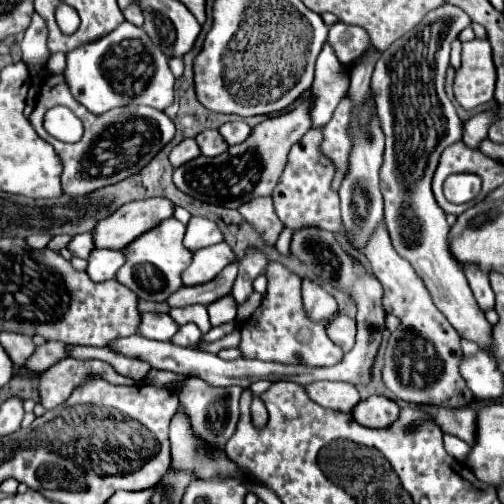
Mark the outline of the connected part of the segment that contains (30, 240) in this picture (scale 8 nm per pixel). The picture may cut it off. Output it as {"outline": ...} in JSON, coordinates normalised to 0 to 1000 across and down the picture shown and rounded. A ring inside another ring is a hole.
{"outline":[[[63,464],[63,468],[52,472],[52,484],[63,496],[83,496],[83,492],[91,492],[95,480],[99,480],[99,468],[95,464]]]}

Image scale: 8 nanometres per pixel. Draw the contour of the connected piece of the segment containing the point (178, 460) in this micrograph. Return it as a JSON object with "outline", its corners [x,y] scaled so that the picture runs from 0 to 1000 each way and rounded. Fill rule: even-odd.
{"outline":[[[357,802],[353,806],[353,817],[345,821],[341,829],[341,841],[337,841],[337,881],[341,881],[341,921],[337,929],[341,933],[365,933],[365,937],[377,937],[385,948],[425,948],[425,944],[437,944],[437,948],[468,948],[476,952],[480,960],[496,964],[496,952],[500,952],[500,940],[480,929],[476,921],[468,921],[464,913],[452,909],[452,901],[429,885],[417,885],[413,877],[405,877],[381,849],[381,837],[373,829],[373,817],[369,810]]]}

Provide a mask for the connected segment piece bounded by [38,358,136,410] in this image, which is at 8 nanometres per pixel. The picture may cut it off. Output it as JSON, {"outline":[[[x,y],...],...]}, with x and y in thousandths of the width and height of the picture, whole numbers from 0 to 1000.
{"outline":[[[127,710],[91,738],[79,742],[79,802],[91,813],[103,813],[131,798],[151,766],[167,762],[179,746],[179,738],[202,738],[202,750],[218,762],[270,762],[258,750],[246,750],[230,742],[230,734],[202,714],[147,714]]]}

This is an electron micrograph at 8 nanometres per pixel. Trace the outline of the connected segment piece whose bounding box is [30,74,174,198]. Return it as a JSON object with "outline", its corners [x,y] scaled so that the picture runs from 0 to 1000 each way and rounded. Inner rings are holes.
{"outline":[[[123,147],[87,151],[75,183],[71,214],[60,226],[60,246],[83,278],[107,290],[115,313],[123,317],[123,381],[143,393],[171,389],[194,373],[238,361],[278,341],[345,274],[345,242],[310,214],[258,206],[242,214],[222,214],[218,222],[206,222],[194,230],[175,222],[159,202],[147,198]],[[99,210],[131,210],[163,238],[167,246],[163,278],[155,278],[151,286],[127,286],[95,270],[95,262],[83,254],[83,234]]]}

